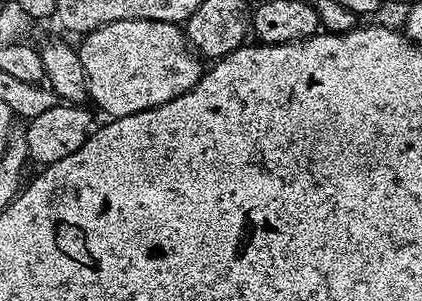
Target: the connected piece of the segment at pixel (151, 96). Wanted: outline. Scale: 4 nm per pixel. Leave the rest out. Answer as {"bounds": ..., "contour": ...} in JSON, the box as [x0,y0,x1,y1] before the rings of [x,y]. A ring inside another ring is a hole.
{"bounds":[79,22,203,118],"contour":[[[111,22],[82,40],[85,41],[79,44],[79,51],[89,83],[89,100],[97,103],[109,118],[163,106],[163,102],[171,102],[194,88],[203,71],[202,61],[187,47],[184,31],[171,22]]]}

